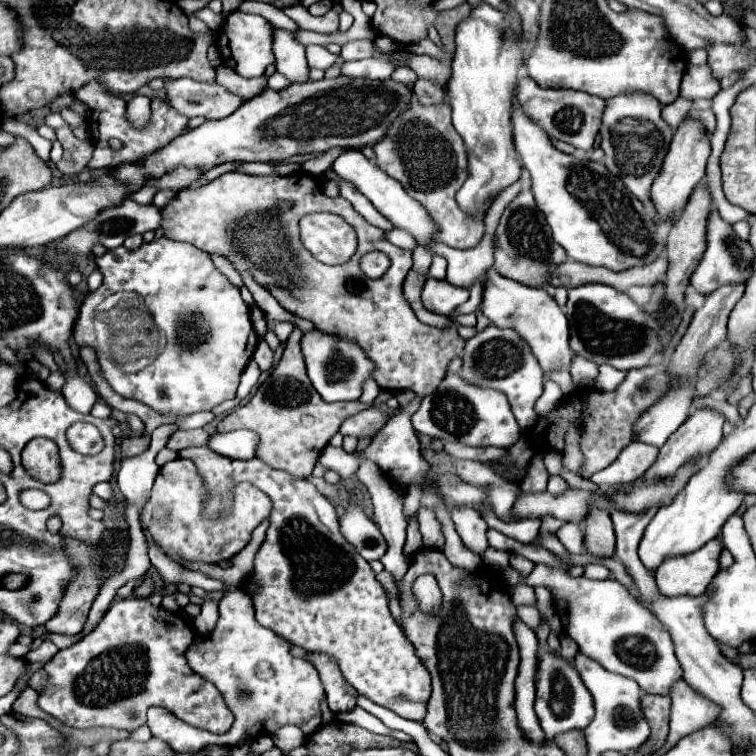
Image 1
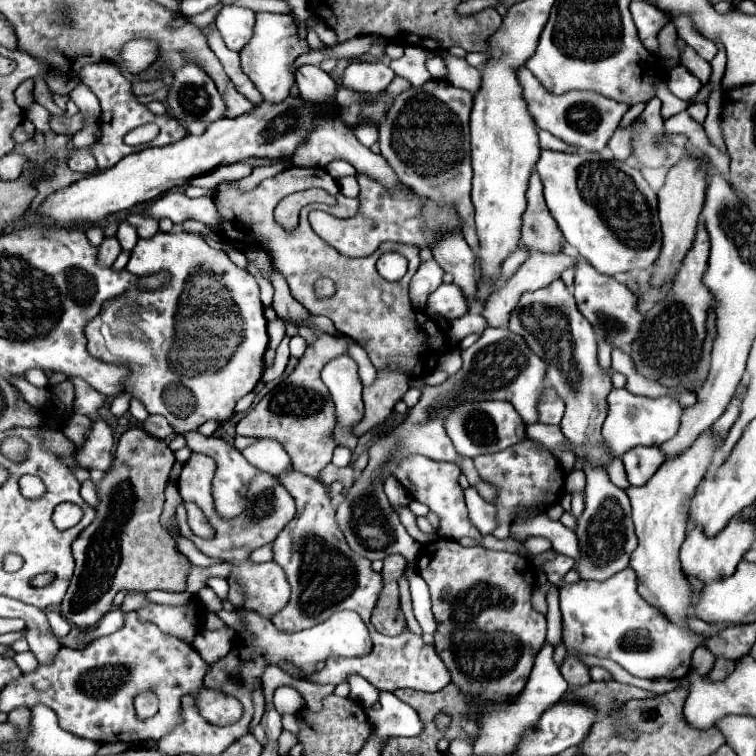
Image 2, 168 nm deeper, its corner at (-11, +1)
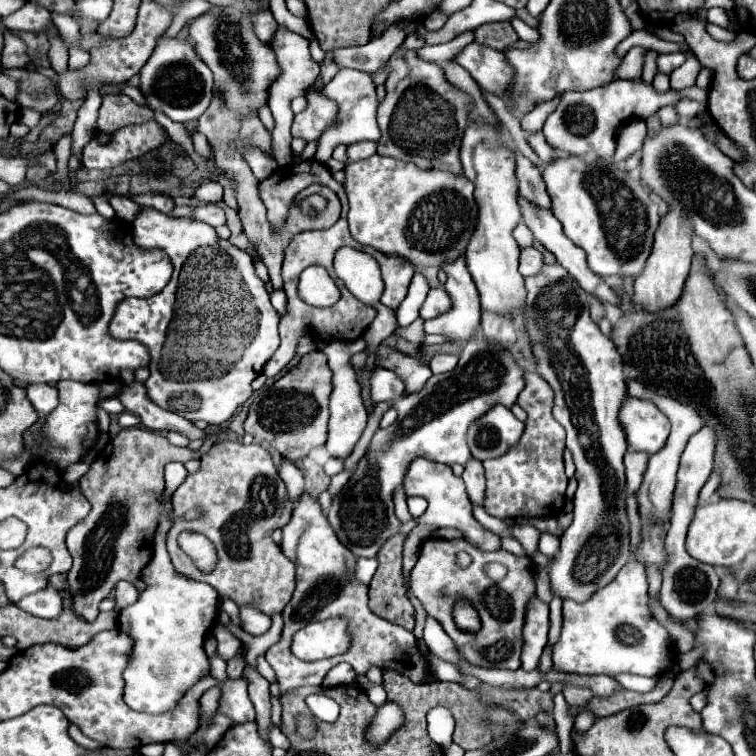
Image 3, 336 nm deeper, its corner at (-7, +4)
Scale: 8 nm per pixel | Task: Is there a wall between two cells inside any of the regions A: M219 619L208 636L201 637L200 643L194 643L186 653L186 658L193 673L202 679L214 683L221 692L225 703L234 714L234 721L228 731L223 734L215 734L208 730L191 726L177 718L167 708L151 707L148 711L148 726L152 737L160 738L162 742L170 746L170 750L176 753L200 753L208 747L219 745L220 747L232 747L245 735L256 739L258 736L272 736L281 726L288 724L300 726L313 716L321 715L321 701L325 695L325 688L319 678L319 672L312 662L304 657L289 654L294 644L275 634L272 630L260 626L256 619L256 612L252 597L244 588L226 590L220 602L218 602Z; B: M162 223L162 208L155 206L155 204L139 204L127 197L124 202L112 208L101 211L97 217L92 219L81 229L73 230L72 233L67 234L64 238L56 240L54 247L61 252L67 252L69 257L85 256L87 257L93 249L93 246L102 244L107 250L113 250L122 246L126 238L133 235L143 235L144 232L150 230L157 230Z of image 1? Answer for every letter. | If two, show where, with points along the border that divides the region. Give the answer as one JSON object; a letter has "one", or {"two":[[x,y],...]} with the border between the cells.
{"A":"one","B":"one"}

